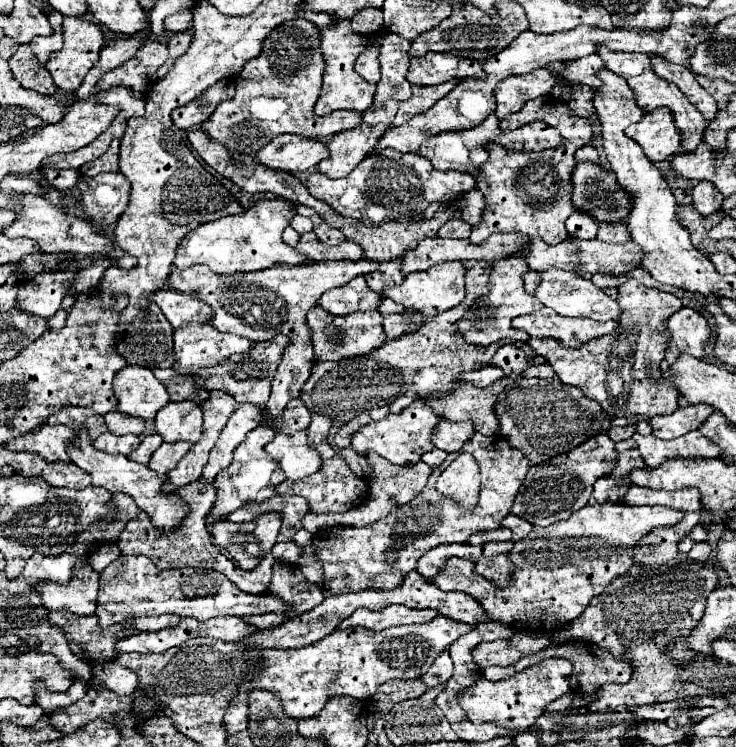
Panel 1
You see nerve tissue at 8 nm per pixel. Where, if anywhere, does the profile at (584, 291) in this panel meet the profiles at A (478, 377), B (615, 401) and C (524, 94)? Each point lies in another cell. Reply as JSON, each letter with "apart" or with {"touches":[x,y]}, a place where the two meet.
{"A":"apart","B":{"touches":[619,306]},"C":"apart"}

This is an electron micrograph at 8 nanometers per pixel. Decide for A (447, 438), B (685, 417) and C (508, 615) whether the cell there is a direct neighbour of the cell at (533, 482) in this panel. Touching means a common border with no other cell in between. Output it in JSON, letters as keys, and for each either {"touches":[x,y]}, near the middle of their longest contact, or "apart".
{"A":"apart","B":"apart","C":{"touches":[564,519]}}

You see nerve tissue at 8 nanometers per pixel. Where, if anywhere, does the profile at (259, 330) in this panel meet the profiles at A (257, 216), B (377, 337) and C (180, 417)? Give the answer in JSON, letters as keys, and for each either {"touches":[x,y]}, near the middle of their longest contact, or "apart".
{"A":{"touches":[239,272]},"B":{"touches":[310,331]},"C":"apart"}

